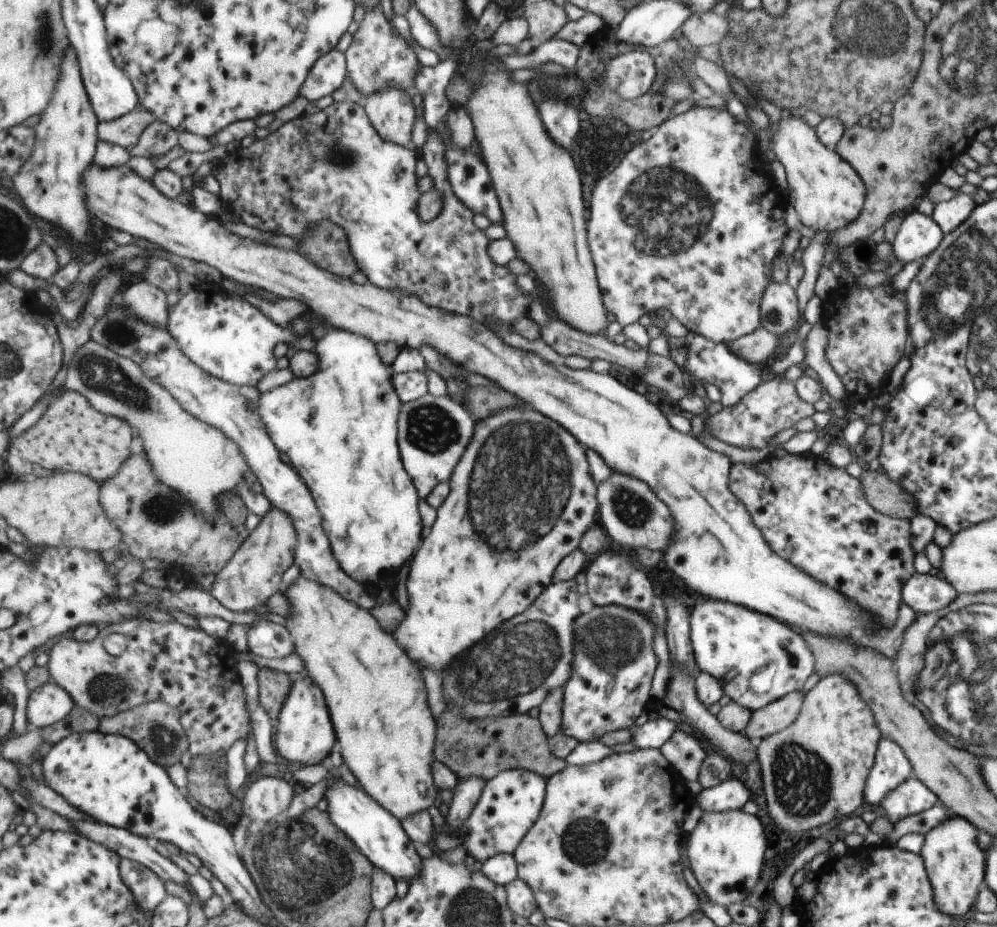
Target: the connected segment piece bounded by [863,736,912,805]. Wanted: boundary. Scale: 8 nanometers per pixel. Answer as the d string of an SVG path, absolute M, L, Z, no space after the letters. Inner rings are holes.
M881 736L875 750L875 762L863 788L863 798L877 805L892 789L912 776L912 765L903 748L892 739Z

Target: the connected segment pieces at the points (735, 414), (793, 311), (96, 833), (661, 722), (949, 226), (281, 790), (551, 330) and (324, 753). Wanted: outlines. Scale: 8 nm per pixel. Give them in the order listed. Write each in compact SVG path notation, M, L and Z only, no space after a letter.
M771 376L765 382L760 382L749 394L745 394L735 406L722 407L719 412L705 416L705 431L715 441L743 448L743 450L759 450L769 445L773 436L785 428L791 428L797 420L813 414L813 405L800 399L791 381L783 376Z
M769 282L759 304L759 325L775 336L791 331L797 322L797 304L788 283Z
M90 819L89 822L77 820L71 824L77 828L79 834L93 842L98 842L101 846L108 847L109 850L114 850L121 855L122 859L134 860L148 866L155 874L160 875L165 883L173 881L182 885L189 884L187 872L177 866L172 859L161 856L155 850L153 841L148 837L133 834L133 831L116 826L98 823L93 819Z
M653 717L642 726L632 728L631 744L637 749L658 749L669 740L675 723L667 718Z
M964 193L955 194L949 200L939 201L934 205L930 217L936 221L944 234L949 234L971 214L979 198Z
M261 777L248 788L242 801L241 812L248 820L278 820L291 806L295 789L289 782L277 777Z
M548 318L548 321L543 326L537 326L539 328L539 339L547 343L547 346L554 350L559 356L582 356L587 360L606 360L607 362L623 366L636 373L640 373L647 366L647 358L649 358L649 351L646 348L639 348L638 350L632 350L626 347L624 344L615 344L605 334L595 334L595 336L587 336L579 330L573 330L569 328L565 322L561 320L552 320Z
M306 677L294 682L292 693L285 702L281 716L276 722L276 749L290 764L299 763L303 766L313 766L323 762L335 750L337 745L336 727L333 726L332 713L328 707L324 690Z

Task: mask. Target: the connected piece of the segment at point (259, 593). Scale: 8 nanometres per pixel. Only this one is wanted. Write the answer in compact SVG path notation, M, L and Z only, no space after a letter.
M273 506L271 512L265 514L258 526L250 531L248 540L240 546L229 564L217 574L212 595L223 606L237 613L246 613L265 605L274 594L283 590L283 574L295 564L297 539L291 516Z

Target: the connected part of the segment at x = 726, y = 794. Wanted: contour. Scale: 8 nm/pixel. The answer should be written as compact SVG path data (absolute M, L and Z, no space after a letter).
M729 777L715 786L701 789L694 797L701 813L739 810L747 802L747 788Z

